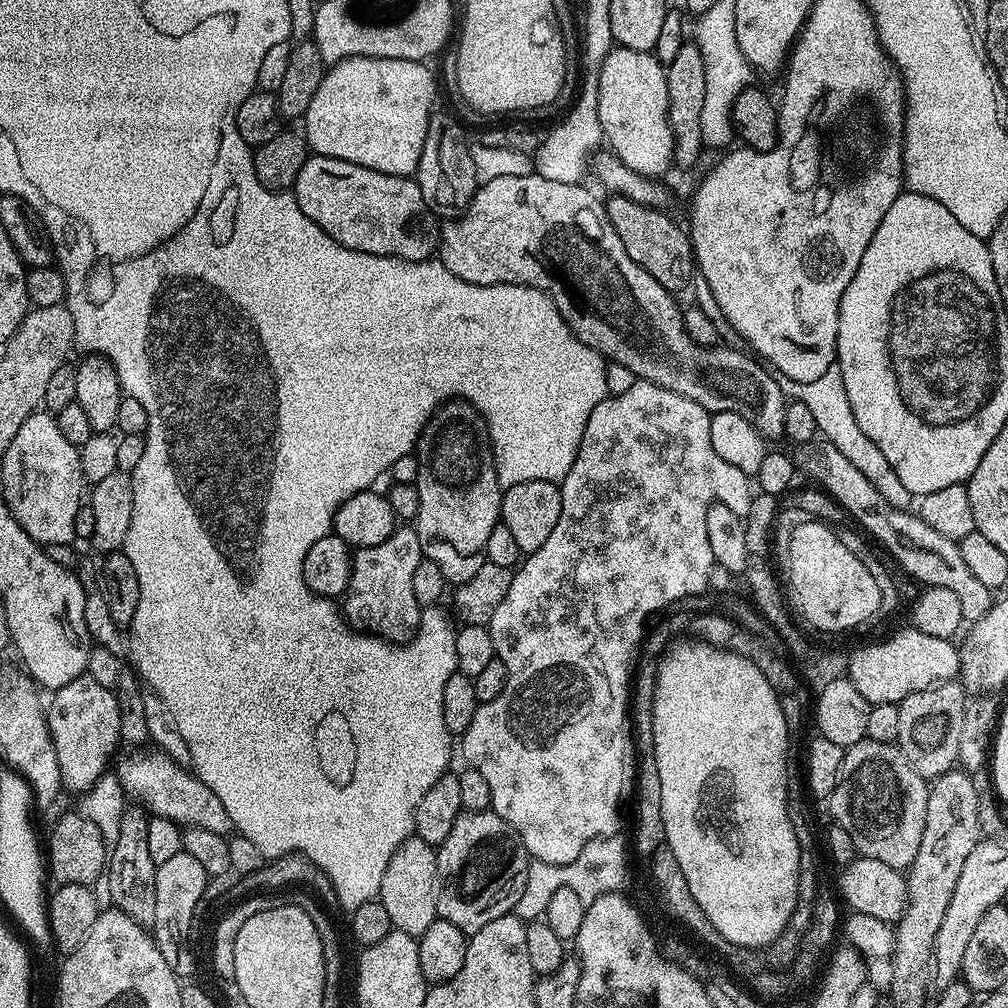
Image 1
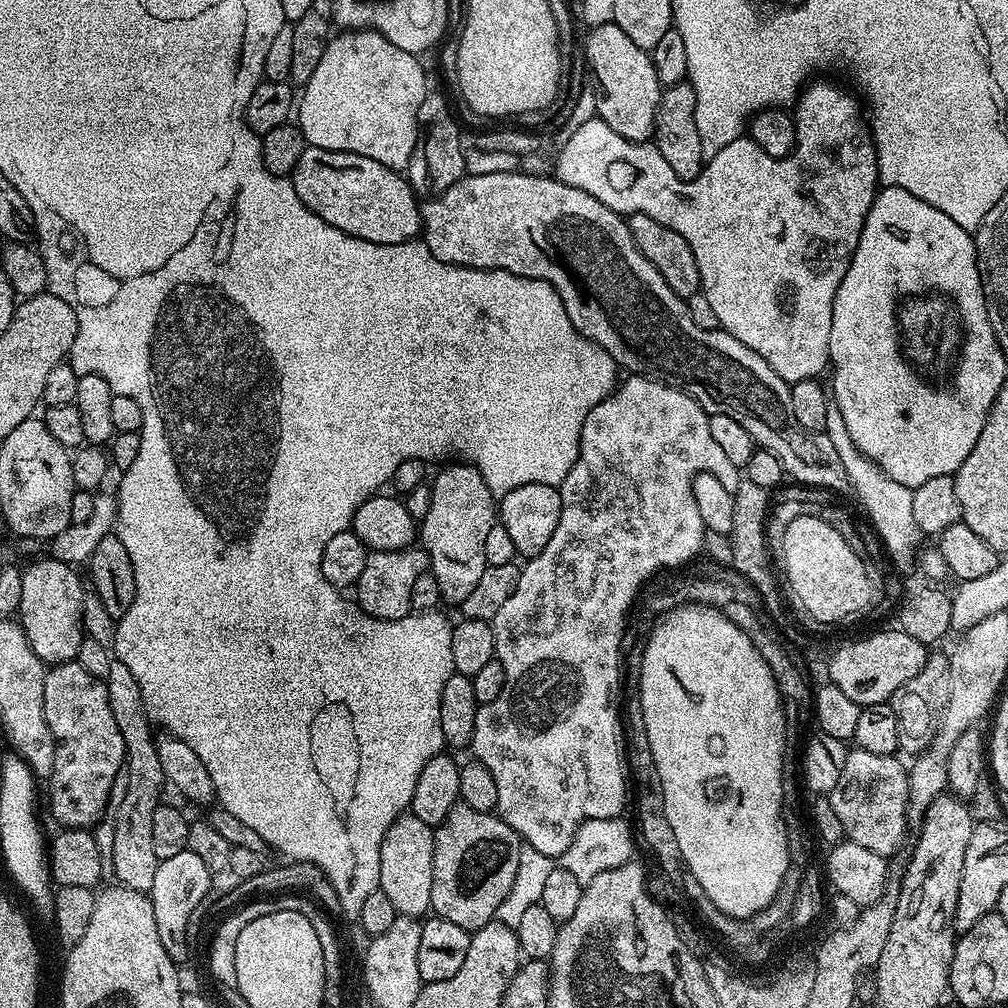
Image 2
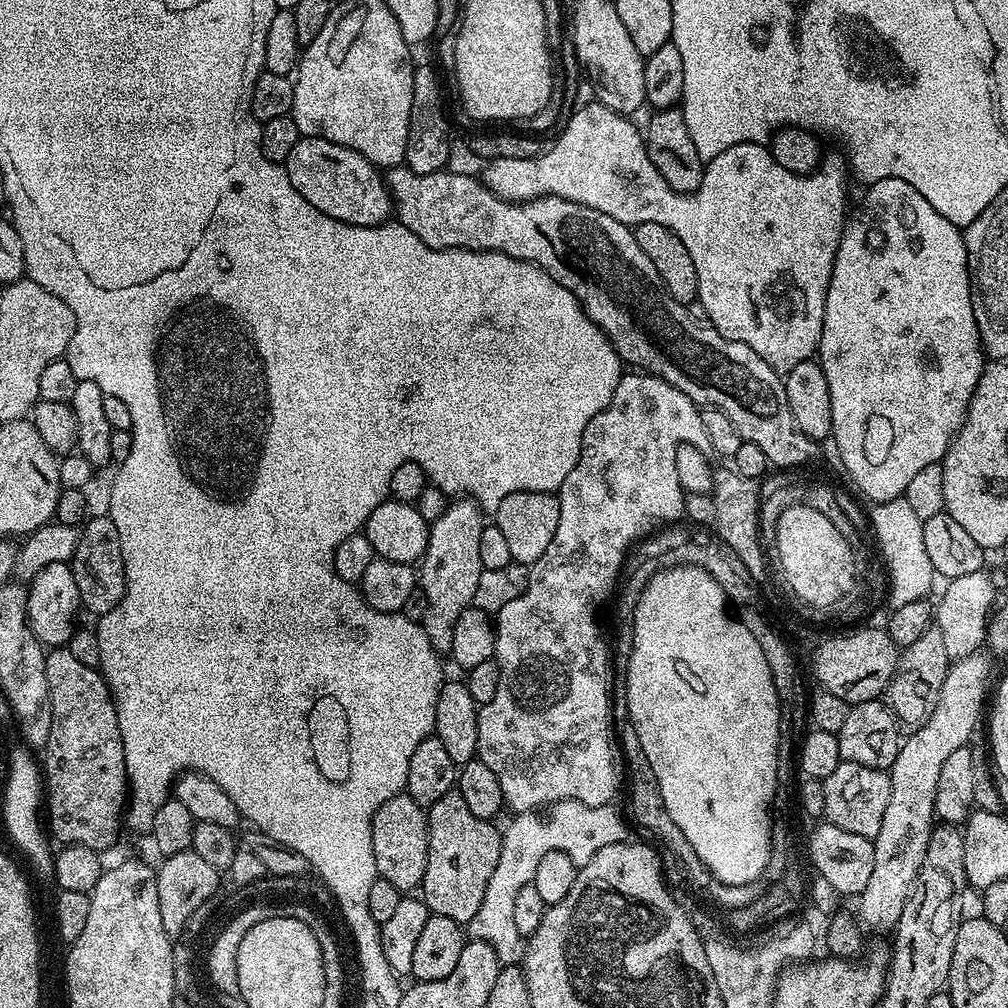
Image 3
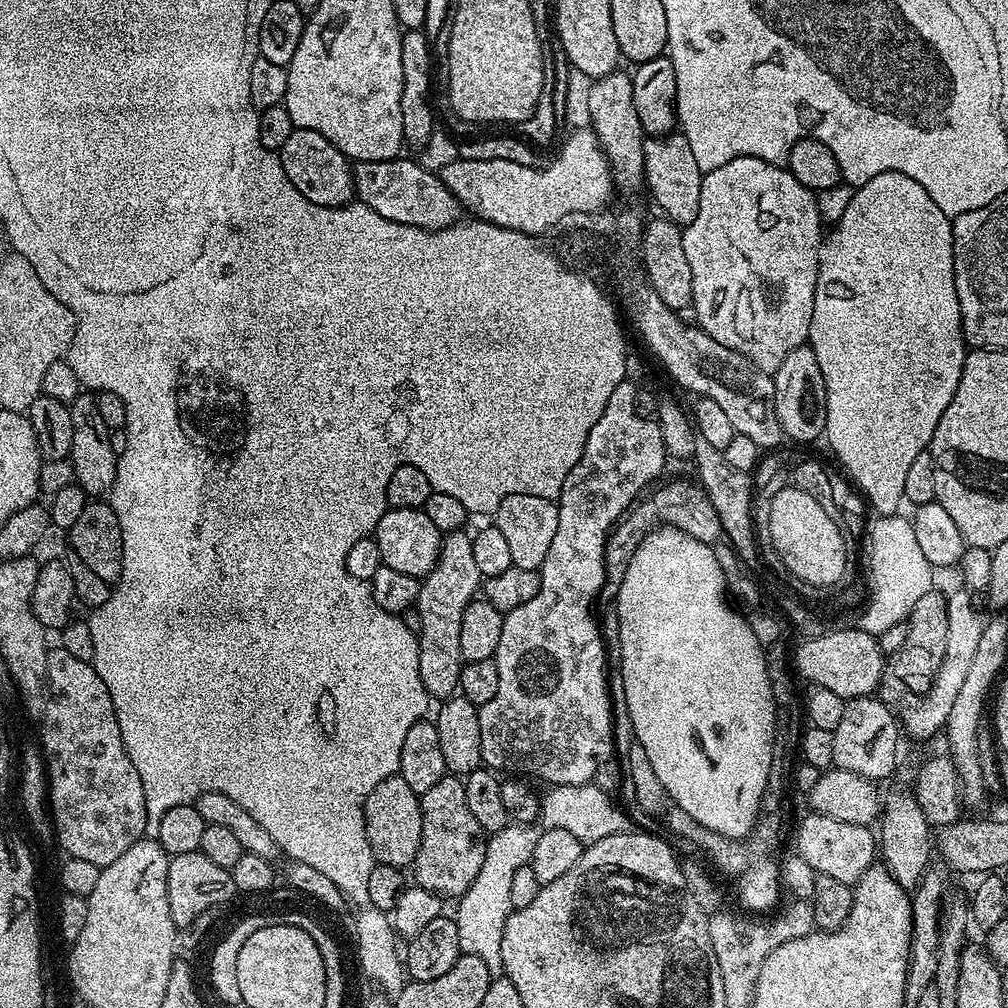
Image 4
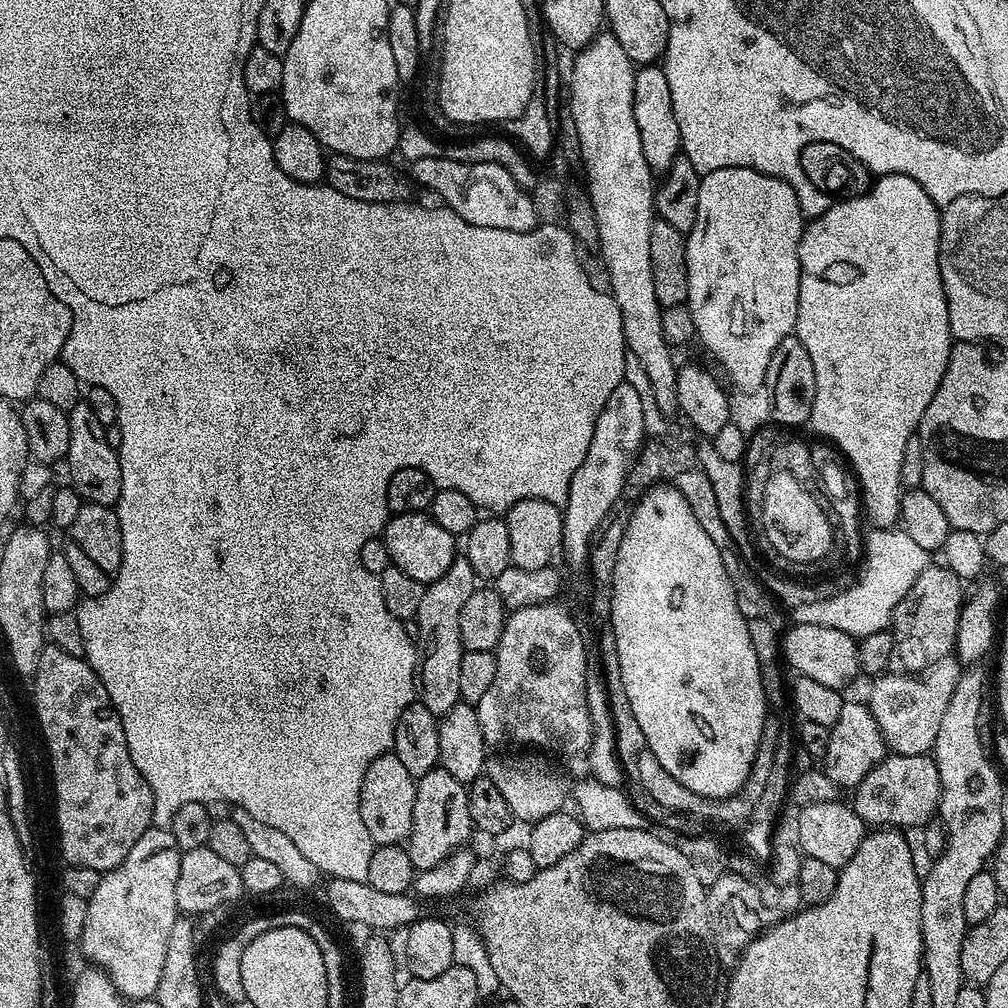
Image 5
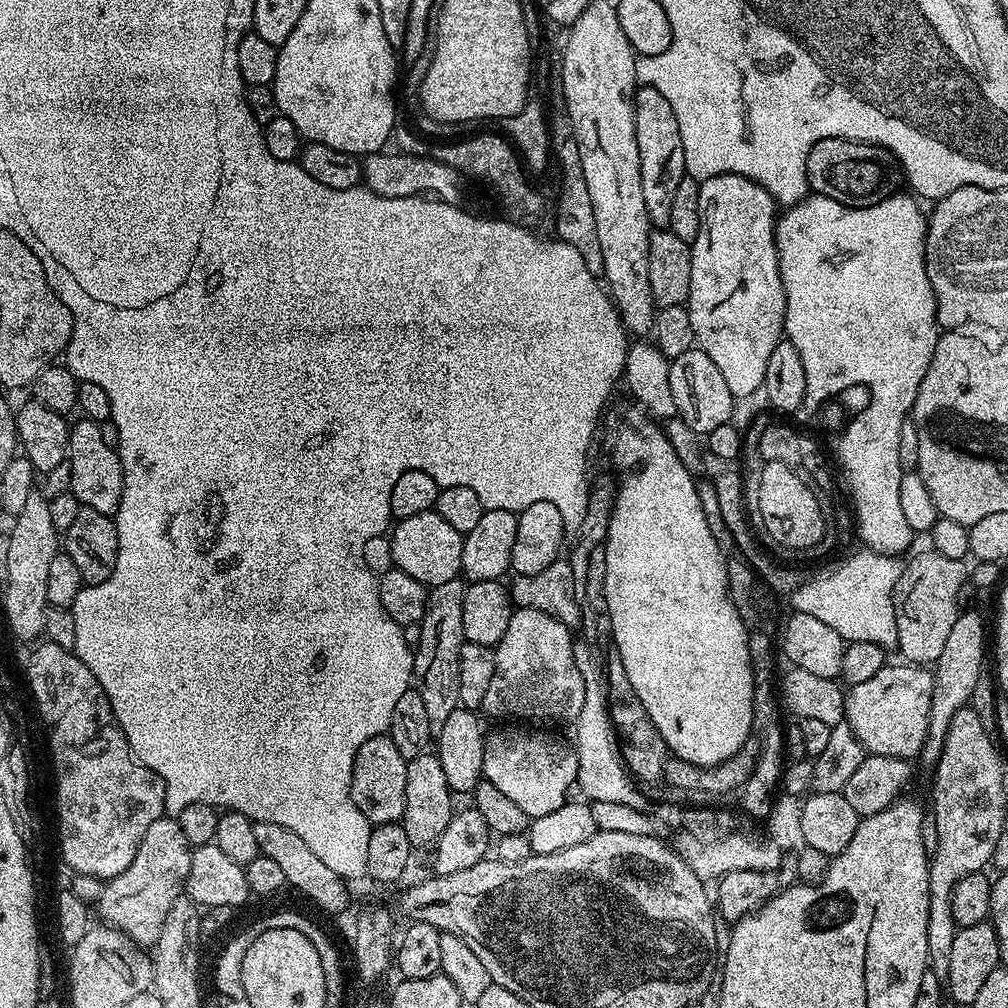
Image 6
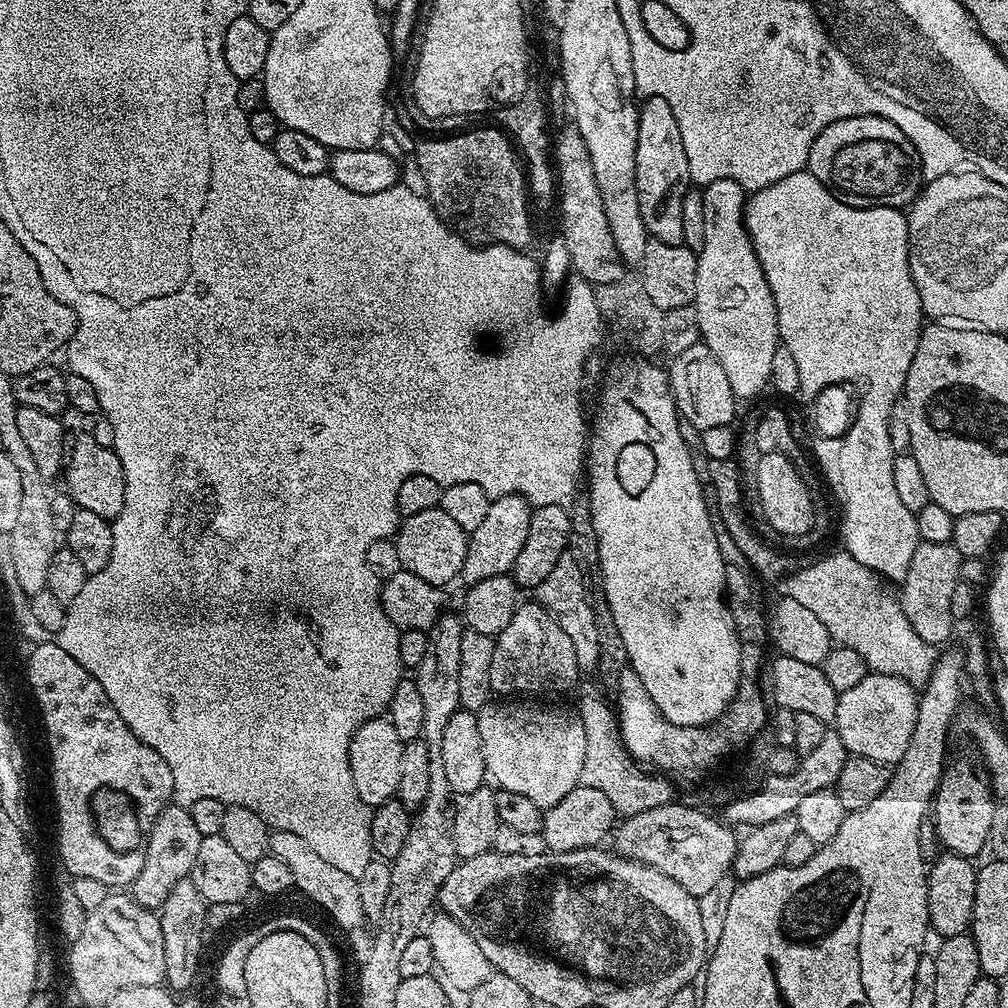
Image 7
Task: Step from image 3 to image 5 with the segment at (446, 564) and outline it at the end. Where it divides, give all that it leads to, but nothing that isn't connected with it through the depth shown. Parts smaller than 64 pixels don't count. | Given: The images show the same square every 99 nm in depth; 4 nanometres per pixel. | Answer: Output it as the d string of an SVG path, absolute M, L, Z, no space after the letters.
M458 558L434 583L425 587L422 603L418 606L418 659L416 662L416 687L418 702L430 710L430 714L442 717L456 704L461 703L458 690L458 673L462 667L462 634L458 634L458 614L478 587L474 566L467 558Z

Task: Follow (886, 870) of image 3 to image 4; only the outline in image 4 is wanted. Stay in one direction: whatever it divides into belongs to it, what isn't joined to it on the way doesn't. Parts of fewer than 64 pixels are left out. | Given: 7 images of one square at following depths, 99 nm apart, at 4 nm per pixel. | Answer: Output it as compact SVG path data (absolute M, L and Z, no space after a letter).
M892 788L882 796L882 811L878 817L878 856L885 868L906 890L915 889L928 864L928 832L930 825L923 816L922 806L916 800L915 791L908 788Z

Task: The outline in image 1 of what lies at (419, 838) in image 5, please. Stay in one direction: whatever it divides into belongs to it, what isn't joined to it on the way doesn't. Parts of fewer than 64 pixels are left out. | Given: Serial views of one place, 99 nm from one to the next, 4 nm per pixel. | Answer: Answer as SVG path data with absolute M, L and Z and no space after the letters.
M461 811L450 834L446 834L446 842L436 848L436 861L440 875L438 917L458 926L470 938L494 918L515 909L522 887L520 879L530 857L520 835L497 812Z

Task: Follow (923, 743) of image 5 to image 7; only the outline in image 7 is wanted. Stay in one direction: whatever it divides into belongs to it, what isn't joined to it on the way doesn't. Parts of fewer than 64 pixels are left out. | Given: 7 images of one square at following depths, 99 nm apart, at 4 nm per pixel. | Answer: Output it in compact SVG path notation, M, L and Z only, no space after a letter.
M869 671L858 686L840 693L834 730L838 738L842 738L842 746L846 746L853 757L894 766L902 754L906 754L906 746L910 746L910 734L914 734L919 705L917 689L909 680Z

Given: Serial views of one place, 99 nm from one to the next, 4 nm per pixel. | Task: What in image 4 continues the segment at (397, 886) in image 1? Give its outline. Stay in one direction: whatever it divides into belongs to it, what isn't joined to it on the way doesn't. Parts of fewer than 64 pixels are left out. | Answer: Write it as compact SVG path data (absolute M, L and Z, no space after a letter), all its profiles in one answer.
M399 774L386 778L370 790L364 803L366 838L372 847L372 859L376 864L394 866L401 870L415 865L422 842L422 810L420 797Z

